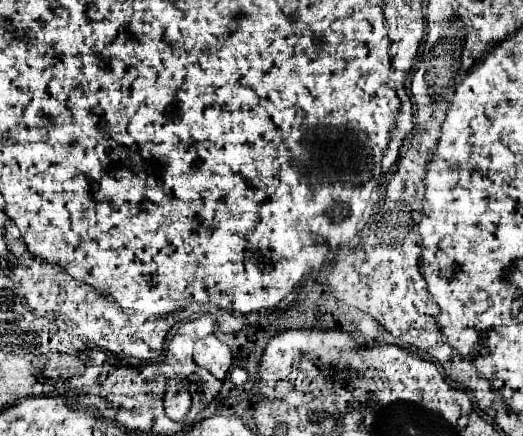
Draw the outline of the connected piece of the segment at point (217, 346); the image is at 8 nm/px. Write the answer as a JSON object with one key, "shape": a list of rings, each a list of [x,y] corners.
{"shape":[[[209,334],[195,342],[193,360],[197,366],[205,366],[215,378],[223,380],[233,362],[233,352],[225,342],[217,340],[217,336]]]}

